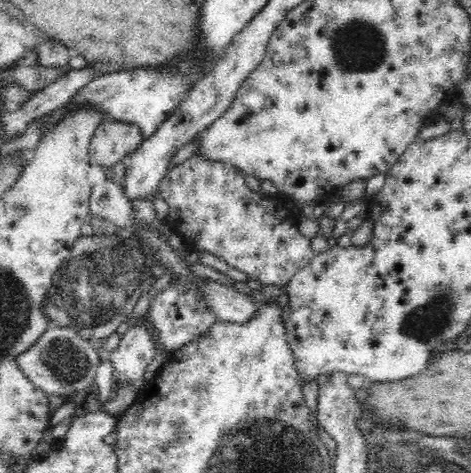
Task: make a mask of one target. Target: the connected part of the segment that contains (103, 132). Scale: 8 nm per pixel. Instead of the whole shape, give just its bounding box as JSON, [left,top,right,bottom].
[89,121,143,169]

